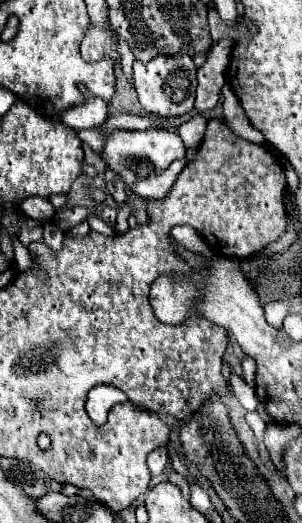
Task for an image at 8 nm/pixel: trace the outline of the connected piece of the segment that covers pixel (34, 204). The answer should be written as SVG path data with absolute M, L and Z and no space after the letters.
M32 197L32 199L26 199L22 203L26 215L38 223L46 223L54 217L54 207L50 205L48 199L40 199L40 197Z

